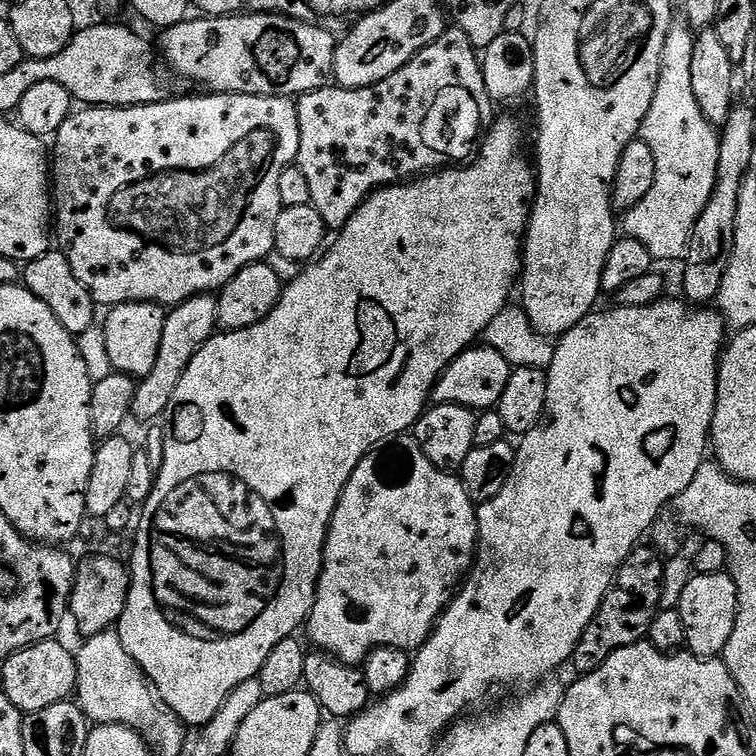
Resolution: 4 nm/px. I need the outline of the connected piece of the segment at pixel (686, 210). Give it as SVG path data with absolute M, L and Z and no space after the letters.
M674 22L666 34L666 46L662 50L662 66L658 86L654 90L654 102L640 127L639 139L654 150L656 159L656 186L622 216L622 228L627 239L642 242L650 250L653 261L681 261L688 251L689 238L698 215L713 194L717 180L719 133L705 118L694 96L690 83L690 62L694 59L696 37L687 23Z

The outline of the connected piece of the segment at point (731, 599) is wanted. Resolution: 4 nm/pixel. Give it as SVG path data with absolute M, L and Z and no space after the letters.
M724 572L714 574L693 575L690 582L686 582L686 590L682 590L679 613L682 626L686 626L684 643L687 651L694 656L716 658L721 655L730 642L730 634L736 629L736 611L738 610L738 590L731 575Z

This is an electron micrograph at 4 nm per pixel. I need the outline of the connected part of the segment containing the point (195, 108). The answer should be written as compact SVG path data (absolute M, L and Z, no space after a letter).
M221 92L221 93L219 93L219 94L204 94L204 95L208 95L208 96L180 96L180 95L177 95L177 96L176 96L176 97L175 97L175 98L173 98L173 99L170 99L170 100L163 100L163 102L162 102L162 103L161 103L161 104L135 104L135 105L134 105L134 106L133 106L133 108L110 108L110 107L107 107L107 106L88 106L88 107L85 107L85 108L84 108L84 109L83 109L83 110L76 110L76 111L73 111L73 113L72 113L72 115L71 115L71 116L69 116L69 118L68 118L68 121L67 121L67 122L65 122L65 124L64 124L64 125L62 125L62 127L60 127L60 128L59 128L59 130L58 130L58 131L56 131L56 134L55 134L55 137L54 137L54 143L56 143L56 149L55 149L55 148L54 148L54 147L53 147L53 148L52 148L52 149L51 149L51 152L50 152L50 184L51 184L51 187L52 187L52 188L53 188L53 189L54 189L54 236L55 236L55 239L56 239L56 236L57 236L57 238L58 238L58 239L60 239L60 244L58 244L58 248L59 248L59 251L61 251L61 252L63 252L63 253L64 253L64 257L66 257L66 258L67 258L67 259L68 259L68 261L69 261L69 262L70 262L70 270L74 270L74 278L78 278L78 282L82 282L82 286L86 286L86 290L90 290L90 294L91 294L91 295L92 295L92 301L93 301L93 302L95 302L95 304L96 304L96 305L98 305L98 306L115 306L115 305L117 305L117 304L125 304L125 303L126 303L126 302L150 302L150 303L151 303L151 304L159 304L159 305L161 305L161 306L175 306L175 305L177 305L177 304L180 304L180 303L182 303L182 302L183 302L183 301L184 301L184 300L189 300L189 299L190 299L190 298L191 298L191 297L192 297L192 296L203 296L203 295L205 295L205 294L212 294L212 293L215 293L215 292L216 292L216 291L217 291L217 290L219 290L219 289L221 289L221 288L223 288L223 287L224 287L224 285L225 285L225 284L228 284L228 283L230 283L230 282L231 282L231 280L233 280L233 279L234 279L234 278L235 278L235 277L236 277L236 275L238 275L238 273L239 273L239 272L241 272L241 271L242 271L242 269L243 269L243 268L245 268L245 267L246 267L246 266L250 266L250 265L251 265L251 264L258 264L258 263L261 263L261 262L264 262L264 261L267 261L267 258L268 258L268 256L269 256L269 255L270 255L270 253L271 253L271 252L273 252L273 250L274 250L274 226L278 226L278 214L279 214L279 213L280 213L280 210L281 210L281 207L282 207L282 205L281 205L281 202L280 202L280 199L279 199L279 198L278 198L278 181L280 181L280 179L282 179L282 170L286 170L286 169L287 169L287 168L290 168L290 167L293 167L293 165L295 165L295 164L296 164L296 155L297 155L297 154L298 154L298 150L299 150L299 149L300 149L300 119L299 119L299 118L298 118L298 110L297 110L297 109L296 109L296 105L297 105L297 101L296 101L296 100L295 100L295 99L293 99L293 97L290 97L290 96L255 96L255 95L254 95L254 94L234 94L234 93L233 93L233 92Z

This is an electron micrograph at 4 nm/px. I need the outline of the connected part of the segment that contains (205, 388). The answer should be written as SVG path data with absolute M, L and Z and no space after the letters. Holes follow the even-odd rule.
M504 116L493 119L486 135L483 137L482 143L478 149L478 155L467 166L453 166L443 170L427 173L419 178L413 179L411 182L401 182L399 184L391 184L388 188L379 188L373 192L367 200L362 202L362 206L358 206L358 210L346 222L346 226L339 229L336 241L317 259L315 262L309 263L307 267L301 271L298 278L294 278L294 282L283 285L278 302L274 306L274 310L270 310L270 314L266 318L262 318L262 322L258 322L249 328L242 330L227 330L217 331L211 338L204 343L198 350L198 354L194 354L194 358L190 362L190 366L186 366L186 374L182 374L182 382L178 382L178 387L174 389L174 398L170 398L170 406L164 411L162 417L162 427L164 430L164 457L162 458L162 470L156 473L156 489L150 494L150 498L142 506L141 514L138 516L138 527L135 529L135 544L132 550L132 558L130 561L130 577L131 584L128 588L128 601L125 603L125 610L120 616L118 623L118 635L122 646L126 646L126 654L130 654L130 658L134 658L134 662L140 669L144 671L148 677L148 683L152 685L157 696L169 708L174 715L185 726L203 726L210 722L210 718L214 718L214 714L218 714L218 710L222 710L222 702L226 702L226 698L234 690L238 690L238 686L242 686L242 682L247 680L255 680L259 677L262 670L262 662L266 662L266 658L270 658L270 650L274 650L274 646L278 646L278 642L282 642L288 636L296 636L297 633L305 627L308 615L312 612L312 607L316 601L316 583L320 580L320 571L324 565L324 543L328 537L328 527L332 521L332 515L336 509L336 504L340 501L341 494L344 493L346 482L350 478L350 474L354 474L354 470L358 466L358 462L362 462L362 458L369 450L376 447L378 444L384 443L385 440L390 440L398 436L405 435L409 430L415 429L416 423L419 422L420 416L429 407L432 400L432 391L438 382L438 378L450 366L450 362L454 362L454 358L458 358L466 351L467 348L473 347L483 337L484 331L490 326L490 322L494 322L494 318L498 318L498 314L502 314L502 310L509 307L508 300L514 296L514 289L517 287L520 273L522 271L522 253L524 251L524 238L528 231L528 221L532 210L532 201L536 198L536 185L538 183L537 173L534 171L533 165L524 157L524 152L520 147L524 144L524 136L520 133L520 124L516 120L511 120L510 117ZM176 552L180 552L180 556L184 556L184 560L188 560L188 564L192 564L192 568L200 568L200 572L204 572L204 576L212 576L212 580L216 580L216 584L224 584L224 588L228 588L228 596L176 596Z

